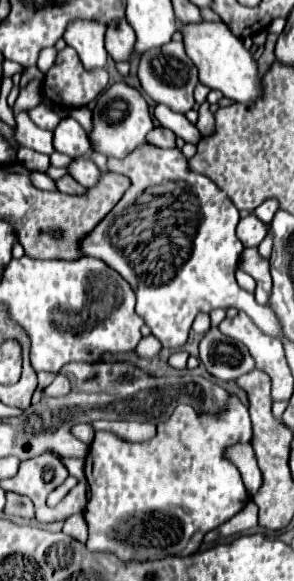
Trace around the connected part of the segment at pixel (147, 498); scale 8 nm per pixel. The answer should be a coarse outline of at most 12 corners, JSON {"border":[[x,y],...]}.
{"border":[[246,405],[96,431],[90,551],[186,557],[248,503]]}

